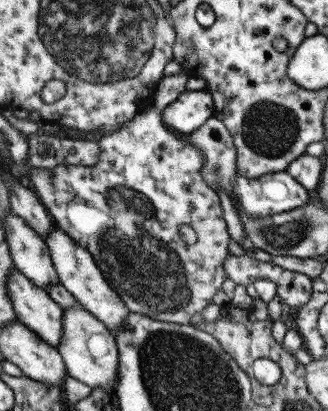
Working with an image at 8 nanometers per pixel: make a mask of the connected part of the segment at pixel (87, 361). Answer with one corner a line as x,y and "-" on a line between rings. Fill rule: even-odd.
78,302
62,309
61,338
58,339
56,350
62,357
69,377
88,385
91,389
101,388
113,392
118,378
118,353
114,341
115,338
105,329
105,325
101,325
101,321
84,310
-
107,385
112,386
110,390
105,389

